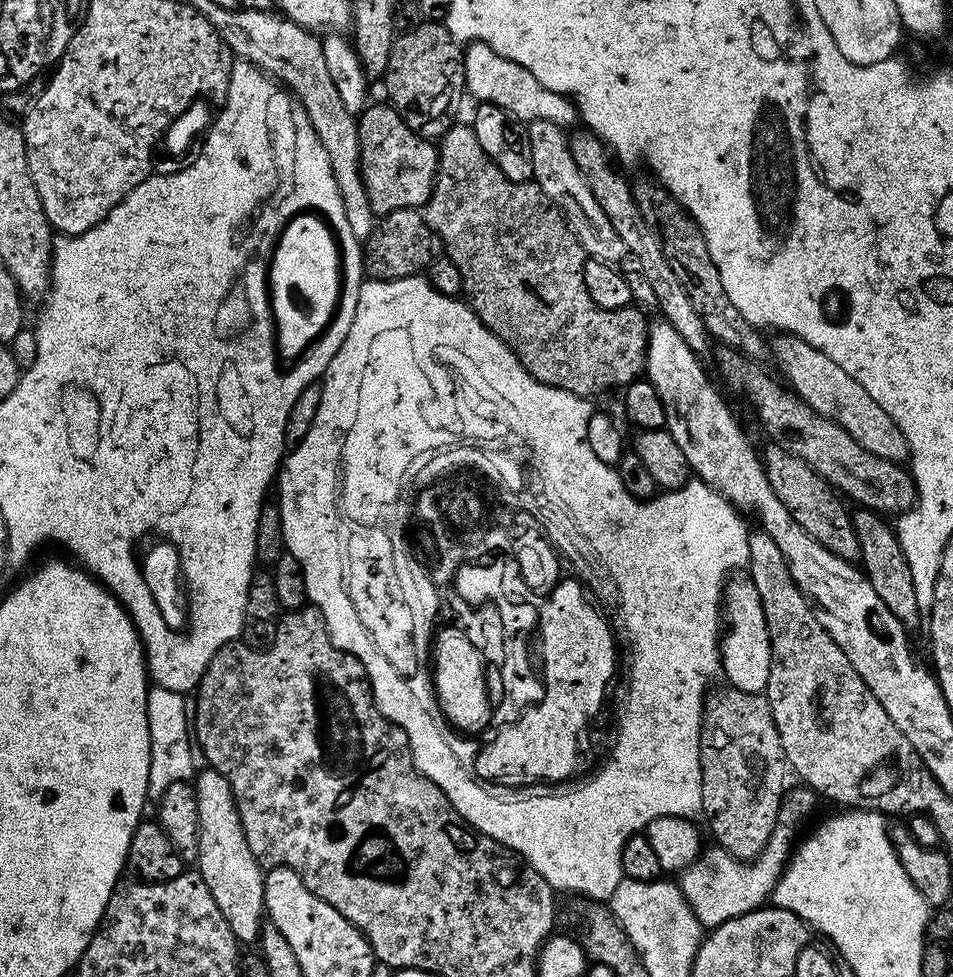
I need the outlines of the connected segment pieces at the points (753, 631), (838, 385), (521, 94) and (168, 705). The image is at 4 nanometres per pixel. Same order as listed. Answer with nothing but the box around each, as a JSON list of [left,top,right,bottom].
[[720,576,773,693],[770,334,909,462],[464,42,578,130],[146,686,194,798]]

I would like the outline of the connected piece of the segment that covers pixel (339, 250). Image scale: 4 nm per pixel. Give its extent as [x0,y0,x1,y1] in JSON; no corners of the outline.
[264,204,348,376]

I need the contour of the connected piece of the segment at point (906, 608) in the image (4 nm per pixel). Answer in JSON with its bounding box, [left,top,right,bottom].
[851,508,922,630]

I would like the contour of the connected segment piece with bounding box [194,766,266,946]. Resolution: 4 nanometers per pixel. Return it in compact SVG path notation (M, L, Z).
M207 766L201 767L194 776L196 785L196 801L198 802L198 854L194 864L200 877L210 886L210 895L218 902L218 910L222 910L222 918L230 925L234 938L244 946L252 946L259 941L260 925L265 915L264 878L265 873L260 863L250 854L250 846L246 846L246 834L242 830L242 822L238 814L238 806L234 802L234 794L230 790L230 782L218 774L218 770Z

